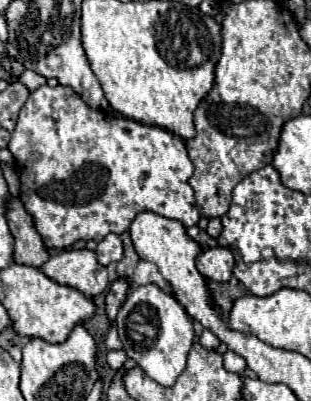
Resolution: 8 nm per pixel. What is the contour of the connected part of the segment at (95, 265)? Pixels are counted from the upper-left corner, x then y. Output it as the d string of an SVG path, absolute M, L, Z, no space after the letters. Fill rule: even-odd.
M63 250L53 254L41 272L57 284L79 290L87 298L95 298L109 286L107 268L101 266L91 250Z

